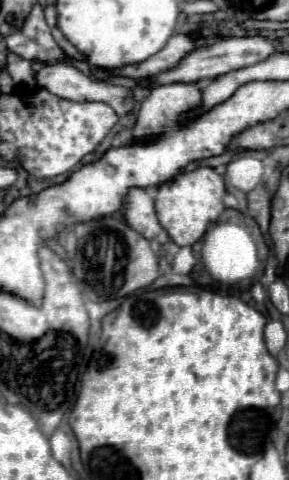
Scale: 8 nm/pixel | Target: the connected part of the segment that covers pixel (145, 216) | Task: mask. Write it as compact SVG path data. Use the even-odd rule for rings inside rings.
M130 188L126 196L124 218L130 228L140 232L146 240L160 234L160 224L154 212L154 192L148 188Z

